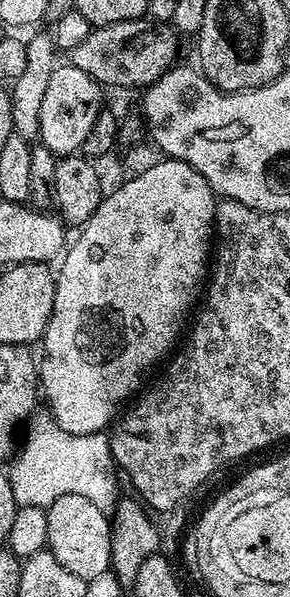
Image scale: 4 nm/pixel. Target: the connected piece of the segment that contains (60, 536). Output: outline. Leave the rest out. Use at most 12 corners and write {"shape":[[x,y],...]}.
{"shape":[[81,494],[46,505],[47,548],[89,581],[111,567],[111,527]]}

